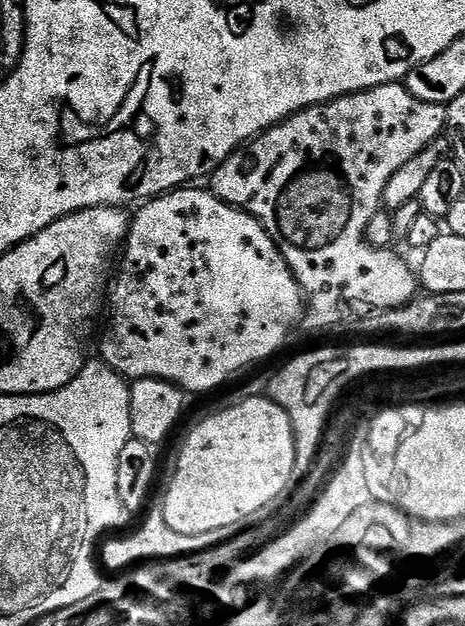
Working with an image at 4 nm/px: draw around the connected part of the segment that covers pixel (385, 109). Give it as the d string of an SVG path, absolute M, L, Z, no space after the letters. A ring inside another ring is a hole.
M402 82L376 86L363 92L341 96L328 101L326 104L317 104L311 108L305 108L296 114L292 114L287 120L272 125L270 129L254 137L245 146L237 148L209 177L208 183L210 184L208 184L208 188L214 195L221 198L225 204L231 204L233 208L246 212L252 218L256 218L260 222L260 226L264 226L264 230L270 235L272 242L276 242L280 254L286 259L290 267L290 273L294 275L294 281L302 288L302 295L308 305L308 311L304 316L304 324L307 324L310 328L326 328L329 324L337 322L338 307L342 303L367 304L365 307L370 310L398 308L419 295L420 284L416 279L415 269L413 267L410 269L394 253L394 250L373 248L366 240L366 227L368 222L372 222L372 214L376 214L383 207L382 195L384 194L384 186L388 186L388 178L392 178L392 174L396 174L396 170L400 170L400 166L404 166L404 162L416 158L416 154L420 154L420 150L424 150L424 146L428 146L433 140L439 139L443 135L445 127L446 110L443 105L420 102L406 89L405 83Z

